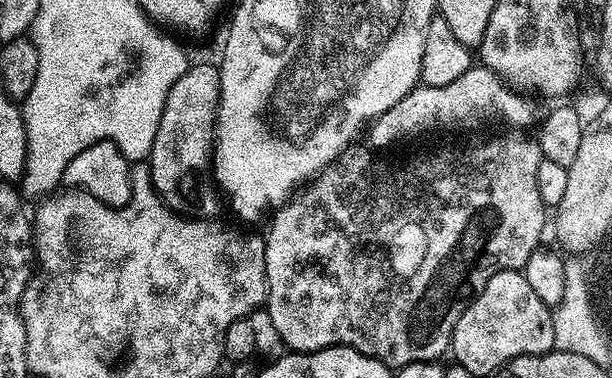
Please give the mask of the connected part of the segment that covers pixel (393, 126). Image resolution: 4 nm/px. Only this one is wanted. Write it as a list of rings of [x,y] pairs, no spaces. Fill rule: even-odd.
[[[473,64],[464,74],[457,76],[457,80],[453,80],[449,84],[441,84],[440,86],[420,84],[405,96],[401,96],[401,100],[397,100],[397,104],[393,104],[393,108],[389,108],[389,112],[379,115],[370,123],[369,130],[371,129],[372,142],[370,145],[372,147],[391,146],[394,142],[409,137],[410,134],[419,134],[422,130],[429,129],[430,126],[459,126],[462,122],[471,122],[474,118],[491,118],[494,114],[499,118],[504,118],[507,122],[512,122],[515,125],[512,127],[523,128],[526,127],[523,125],[531,118],[531,106],[526,100],[528,101],[522,93],[501,84],[499,75],[493,73],[488,66]]]

